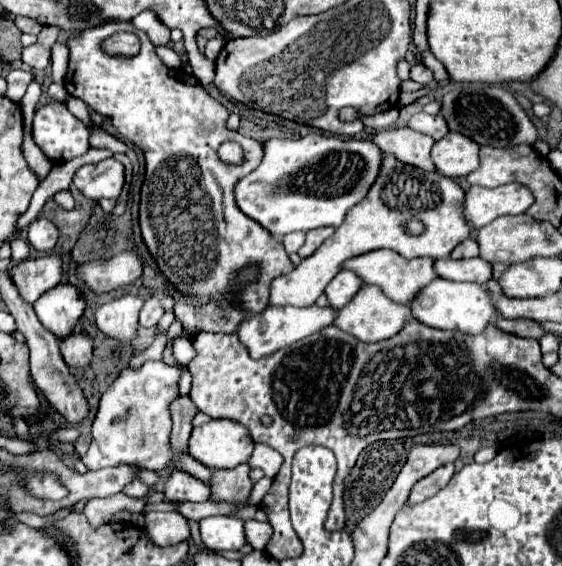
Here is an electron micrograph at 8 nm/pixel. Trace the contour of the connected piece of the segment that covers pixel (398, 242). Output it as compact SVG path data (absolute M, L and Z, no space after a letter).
M385 155L381 173L373 183L373 189L369 189L369 197L347 213L345 225L337 227L333 237L329 237L317 253L305 257L291 273L271 281L269 303L293 307L313 305L329 281L343 269L347 259L369 251L393 249L405 259L449 257L455 245L469 237L469 225L461 207L463 199L465 191L453 179L405 165L391 155Z

